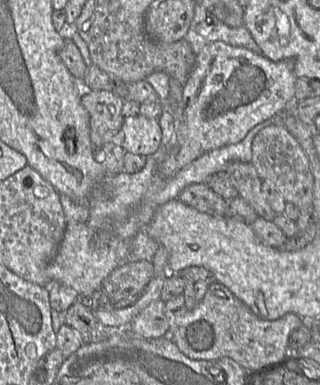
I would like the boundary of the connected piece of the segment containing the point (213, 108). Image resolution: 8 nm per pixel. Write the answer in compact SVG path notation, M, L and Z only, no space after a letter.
M221 41L206 44L196 54L195 65L182 86L182 116L174 119L171 139L162 147L162 157L154 172L156 186L163 187L174 174L204 153L243 140L253 127L276 117L292 105L297 80L295 63L294 59L272 61L263 54Z

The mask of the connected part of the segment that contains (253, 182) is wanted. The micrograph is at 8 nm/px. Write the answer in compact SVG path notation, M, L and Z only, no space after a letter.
M231 162L225 171L234 183L238 196L244 199L266 221L273 221L277 214L270 207L261 191L262 180L251 162Z

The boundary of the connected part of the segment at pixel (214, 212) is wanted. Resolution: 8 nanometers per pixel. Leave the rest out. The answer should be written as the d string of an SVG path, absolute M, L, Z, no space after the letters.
M205 183L187 186L181 191L178 199L197 211L214 217L228 215L228 201L216 194Z

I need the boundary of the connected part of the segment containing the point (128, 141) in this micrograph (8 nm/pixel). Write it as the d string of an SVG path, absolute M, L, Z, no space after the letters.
M138 114L124 118L122 147L126 152L148 157L161 147L161 128L156 118Z

